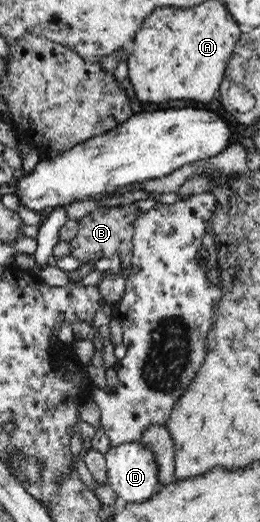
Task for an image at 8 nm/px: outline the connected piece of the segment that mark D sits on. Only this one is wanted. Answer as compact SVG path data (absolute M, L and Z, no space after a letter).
M142 444L111 447L105 458L108 484L122 504L145 502L161 489L153 454Z

